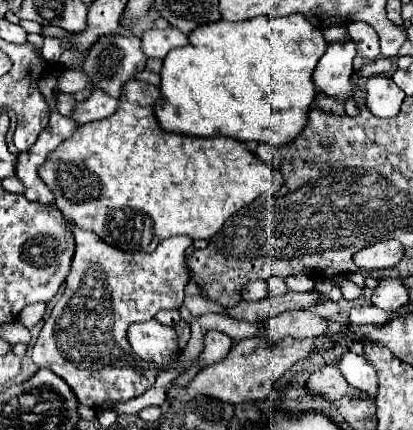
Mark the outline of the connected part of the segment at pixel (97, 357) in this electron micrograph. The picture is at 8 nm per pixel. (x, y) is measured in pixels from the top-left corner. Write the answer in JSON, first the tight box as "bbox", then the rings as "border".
{"bbox":[33,227,191,405],"border":[[[71,227],[75,235],[75,257],[71,263],[71,271],[65,279],[65,291],[53,311],[49,313],[49,319],[45,321],[37,343],[33,347],[33,363],[39,369],[51,369],[55,375],[65,379],[65,383],[71,387],[75,397],[81,405],[99,405],[99,401],[111,399],[111,401],[129,401],[147,389],[153,387],[157,373],[181,369],[183,349],[173,357],[171,363],[147,363],[133,355],[127,340],[127,327],[135,321],[153,319],[157,311],[161,309],[177,309],[183,301],[183,287],[187,285],[187,269],[185,269],[185,249],[191,245],[191,239],[185,237],[173,237],[165,239],[157,245],[153,253],[123,253],[115,247],[109,247],[97,235],[91,231],[81,231],[77,227]]]}

